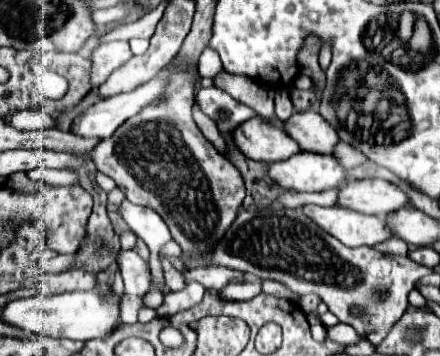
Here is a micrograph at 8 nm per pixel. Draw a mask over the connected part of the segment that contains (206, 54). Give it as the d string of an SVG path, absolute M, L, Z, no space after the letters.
M205 49L199 57L199 75L201 77L207 77L207 79L213 79L215 75L221 73L221 61L219 61L219 55L217 53L211 53L209 49Z

